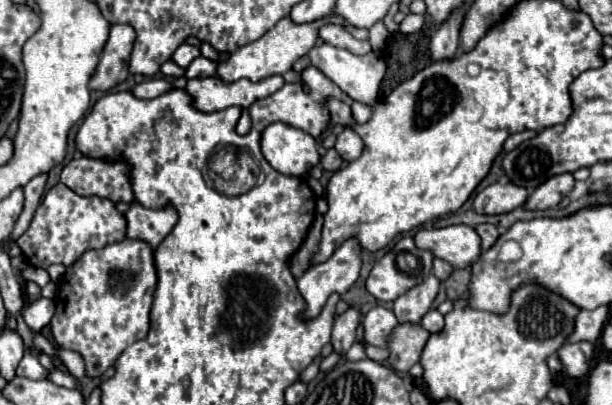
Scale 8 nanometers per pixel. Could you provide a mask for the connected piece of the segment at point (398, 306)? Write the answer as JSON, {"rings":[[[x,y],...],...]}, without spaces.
{"rings":[[[429,274],[427,280],[423,280],[421,284],[411,288],[403,296],[399,296],[393,304],[393,312],[397,320],[399,322],[419,322],[423,314],[427,314],[427,310],[431,308],[431,302],[435,300],[437,290],[439,290],[439,280],[433,274]]]}

